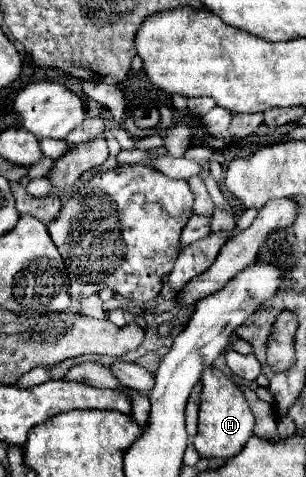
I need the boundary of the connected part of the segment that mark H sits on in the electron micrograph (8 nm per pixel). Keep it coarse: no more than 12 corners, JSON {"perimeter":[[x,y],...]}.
{"perimeter":[[201,374],[203,458],[231,458],[253,436],[253,414],[235,380]]}

